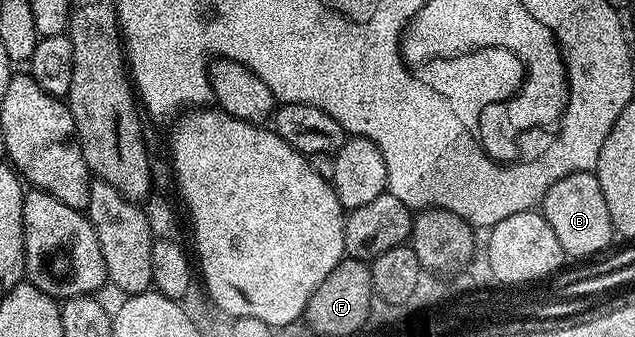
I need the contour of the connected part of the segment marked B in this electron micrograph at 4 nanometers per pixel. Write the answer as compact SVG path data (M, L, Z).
M594 171L574 172L549 186L541 211L568 257L595 256L613 237L609 206L605 206L605 194L601 194L601 182L597 182Z

